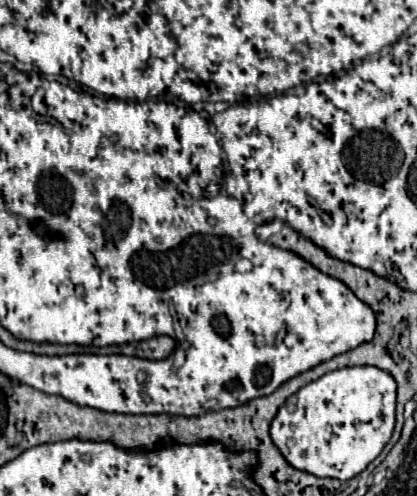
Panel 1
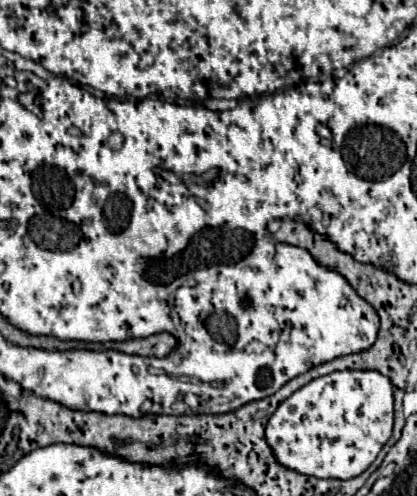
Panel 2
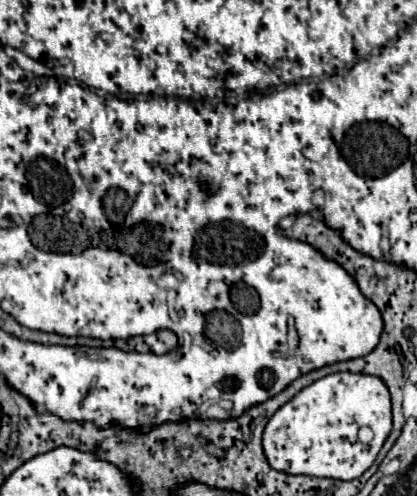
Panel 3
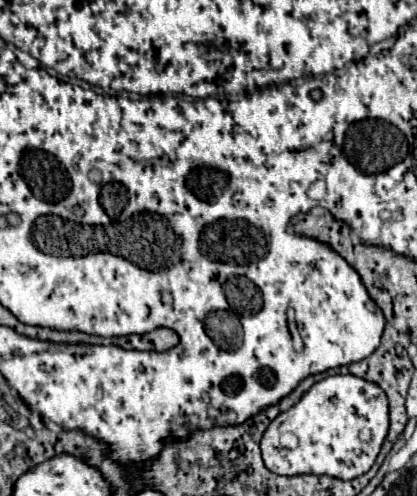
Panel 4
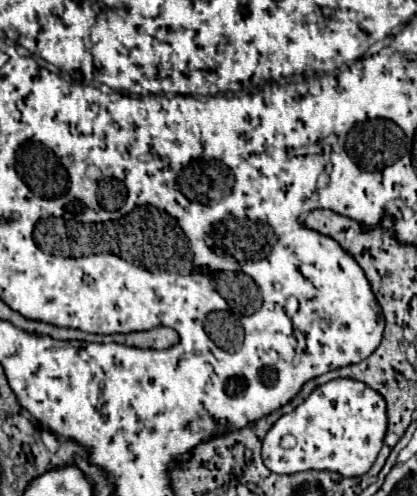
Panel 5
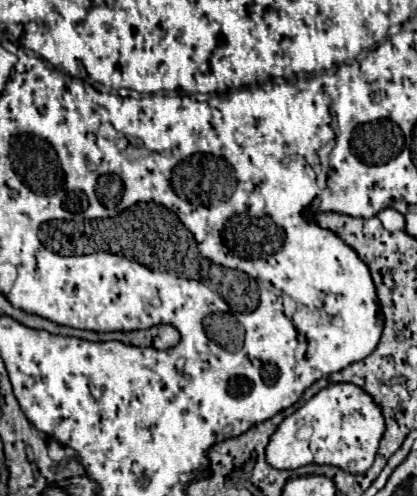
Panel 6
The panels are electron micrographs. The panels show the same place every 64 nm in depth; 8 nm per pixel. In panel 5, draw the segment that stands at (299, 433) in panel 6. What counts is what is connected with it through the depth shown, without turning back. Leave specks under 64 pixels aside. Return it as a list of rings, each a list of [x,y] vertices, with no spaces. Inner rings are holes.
[[[336,378],[316,386],[300,406],[274,422],[262,440],[262,460],[266,468],[276,474],[328,470],[346,478],[356,478],[372,468],[382,448],[386,426],[386,404],[376,390],[352,378]],[[286,434],[296,438],[296,446],[290,450],[280,446],[280,438]]]

